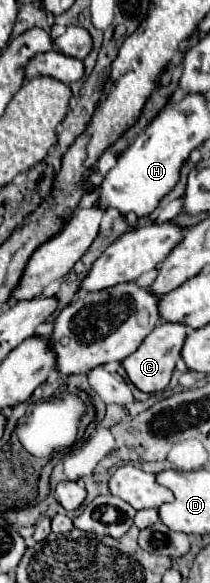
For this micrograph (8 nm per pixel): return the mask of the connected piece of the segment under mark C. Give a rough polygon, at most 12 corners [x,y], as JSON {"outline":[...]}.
{"outline":[[163,320],[123,360],[143,392],[167,388],[187,326]]}

